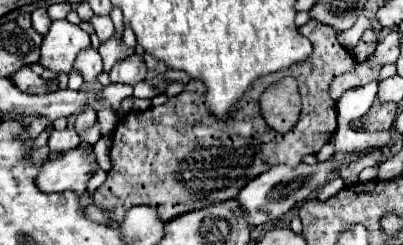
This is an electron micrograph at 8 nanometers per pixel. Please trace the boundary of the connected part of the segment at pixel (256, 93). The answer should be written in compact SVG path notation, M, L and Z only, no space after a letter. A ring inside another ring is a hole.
M308 21L300 27L300 35L310 39L312 55L304 63L254 81L236 103L236 115L232 109L230 115L218 121L204 105L206 85L194 79L180 95L170 97L168 103L124 115L112 135L114 145L110 153L114 171L108 173L106 183L94 193L96 207L108 211L110 219L116 223L122 223L126 211L136 205L150 205L164 221L172 221L186 211L198 211L238 197L238 191L272 165L284 163L296 167L306 155L316 155L336 131L336 103L328 95L328 85L334 77L354 69L356 61L350 51L338 43L336 33L322 23ZM286 75L298 81L302 113L298 123L282 135L266 125L258 113L258 101L254 99L258 99L268 85L274 85Z

